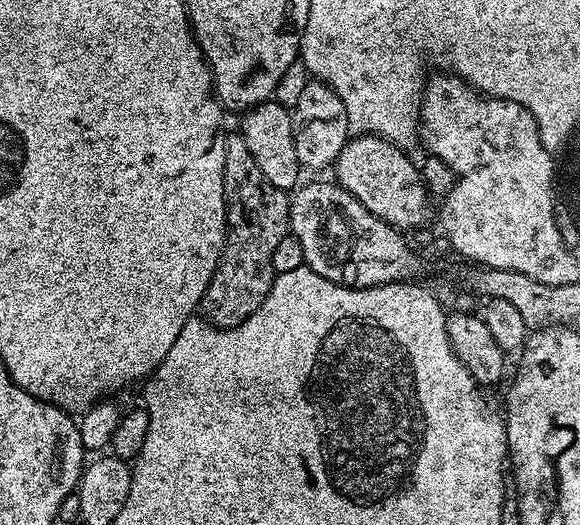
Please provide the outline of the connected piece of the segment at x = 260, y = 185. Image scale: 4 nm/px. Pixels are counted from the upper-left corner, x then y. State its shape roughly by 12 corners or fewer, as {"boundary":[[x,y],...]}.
{"boundary":[[244,138],[224,147],[228,235],[199,309],[235,328],[258,312],[290,198]]}

